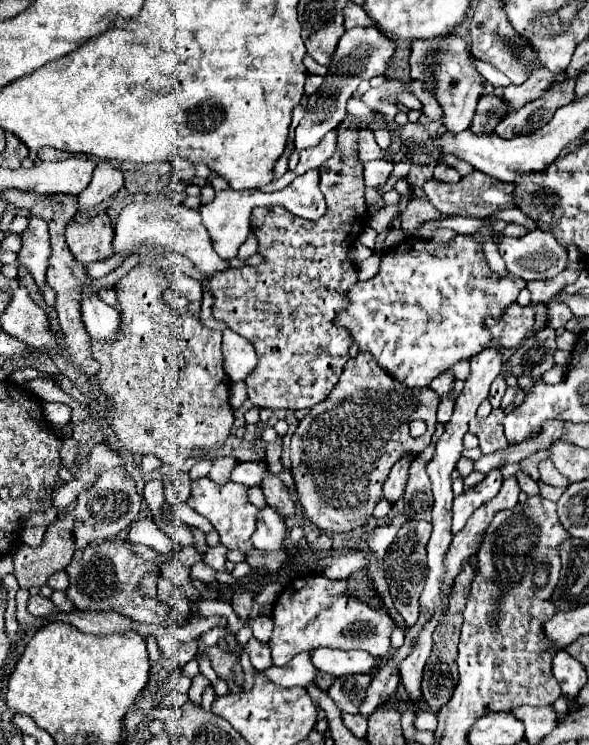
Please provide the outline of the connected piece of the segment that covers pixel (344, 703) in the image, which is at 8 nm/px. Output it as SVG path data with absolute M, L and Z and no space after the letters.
M353 675L353 677L337 677L329 689L335 705L345 713L359 713L359 705L365 699L365 691L371 683L371 675Z

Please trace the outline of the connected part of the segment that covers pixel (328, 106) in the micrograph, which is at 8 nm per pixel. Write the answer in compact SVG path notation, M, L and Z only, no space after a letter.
M375 25L355 27L355 29L345 31L345 35L339 39L337 51L331 57L323 83L313 95L309 95L305 115L295 129L295 151L305 151L309 147L315 147L325 133L339 127L347 115L345 105L351 93L359 87L363 79L385 75L393 53L395 53L395 41L391 41L387 35L381 35L381 31L377 31Z

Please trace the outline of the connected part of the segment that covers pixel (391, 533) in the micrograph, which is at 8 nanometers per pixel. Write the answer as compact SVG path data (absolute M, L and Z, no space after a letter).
M397 515L397 517L391 521L391 525L383 525L383 527L377 527L375 531L371 531L371 533L367 535L369 553L375 555L377 559L381 559L381 557L385 555L387 547L391 545L391 541L395 539L399 527L401 527L405 521L407 521L405 515Z

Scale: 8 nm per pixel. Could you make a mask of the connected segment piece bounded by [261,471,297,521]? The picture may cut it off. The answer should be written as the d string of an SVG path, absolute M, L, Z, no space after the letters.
M267 471L267 475L265 475L265 481L263 481L261 489L263 489L263 493L265 493L267 505L273 507L275 511L279 511L279 515L281 515L285 521L291 519L291 517L295 517L295 513L297 513L297 503L293 501L293 497L291 497L291 493L285 489L285 485L283 485L277 477L273 477L269 471Z

